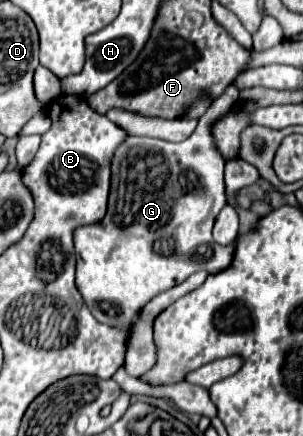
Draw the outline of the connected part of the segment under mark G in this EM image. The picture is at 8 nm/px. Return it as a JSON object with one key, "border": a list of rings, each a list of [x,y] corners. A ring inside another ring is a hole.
{"border":[[[229,85],[225,93],[209,105],[193,135],[181,143],[127,135],[111,159],[107,215],[99,223],[81,225],[73,231],[77,259],[75,285],[91,315],[105,325],[117,327],[127,325],[131,317],[143,309],[143,317],[131,335],[127,351],[127,371],[131,375],[143,375],[157,363],[157,347],[149,325],[149,299],[159,291],[169,297],[171,293],[183,297],[203,285],[209,273],[225,269],[235,255],[237,241],[233,241],[231,247],[221,247],[211,237],[211,225],[223,205],[227,205],[223,181],[225,161],[213,139],[213,123],[229,113],[237,105],[237,99],[237,87]]]}

